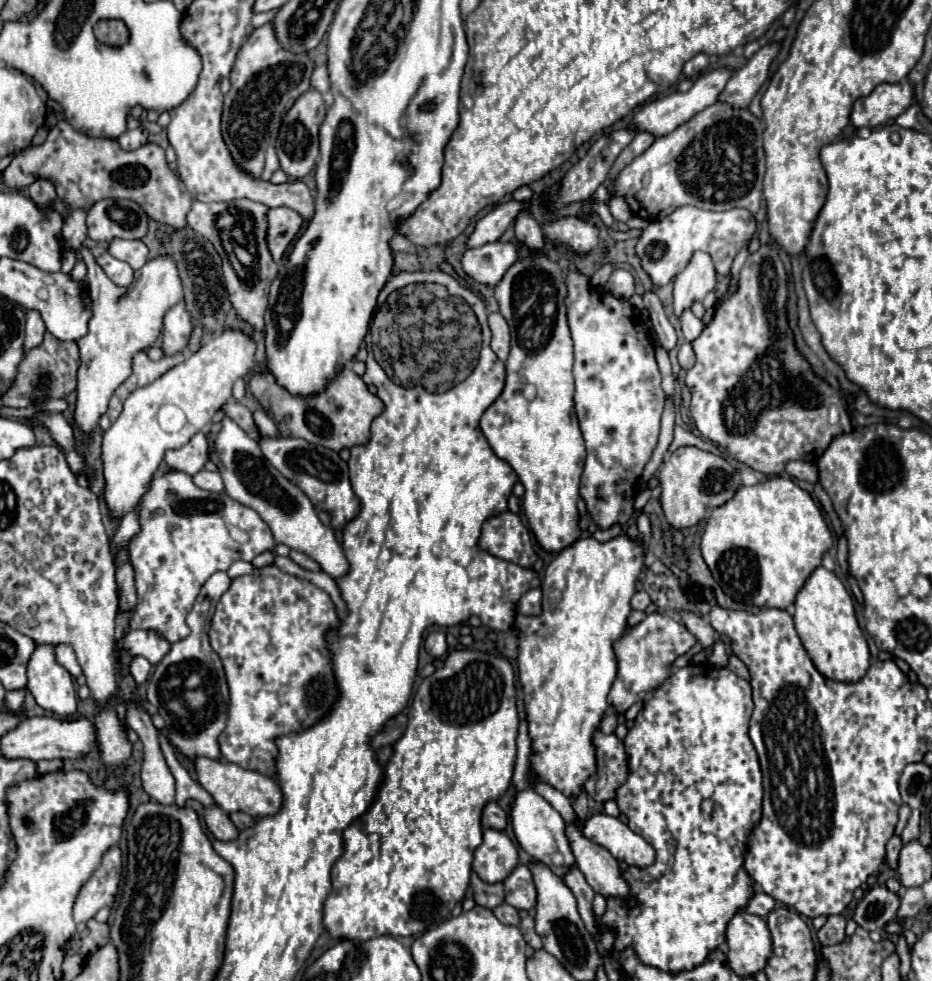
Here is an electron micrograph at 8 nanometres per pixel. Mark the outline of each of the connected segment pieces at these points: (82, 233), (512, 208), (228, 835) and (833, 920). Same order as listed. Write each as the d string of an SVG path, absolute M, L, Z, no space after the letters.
M76 209L70 215L64 215L64 225L62 225L62 237L72 249L80 249L82 241L86 239L86 211Z
M508 201L508 203L500 203L496 205L486 217L482 217L476 223L474 233L468 239L468 247L480 247L486 245L490 241L498 241L500 235L506 231L506 227L516 219L518 213L530 209L530 201L522 203L522 201Z
M208 807L204 811L204 819L206 819L208 829L214 833L214 837L218 841L234 841L234 839L238 839L240 831L234 827L228 813L224 813L220 807Z
M830 915L826 925L818 931L818 941L820 945L836 945L846 939L846 919L842 915Z

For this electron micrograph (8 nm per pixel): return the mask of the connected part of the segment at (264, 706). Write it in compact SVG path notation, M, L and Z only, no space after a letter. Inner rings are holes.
M276 565L254 569L252 575L232 579L228 591L218 601L210 627L210 645L220 655L230 685L230 717L220 735L222 757L242 769L258 771L270 779L278 779L276 739L288 733L300 733L322 721L338 699L336 677L332 671L332 655L328 651L328 633L336 631L340 619L328 593L310 581L282 573Z

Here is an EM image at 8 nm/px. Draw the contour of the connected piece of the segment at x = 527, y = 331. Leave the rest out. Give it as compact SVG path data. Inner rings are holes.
M530 253L526 259L520 259L516 261L508 271L506 275L502 277L502 281L496 285L496 299L500 303L500 313L502 317L508 321L510 325L510 331L512 331L512 347L510 347L510 357L506 361L506 387L502 391L502 395L490 405L490 409L482 415L482 421L480 421L480 427L482 427L482 433L486 435L490 447L494 449L494 453L508 461L512 465L512 469L518 473L518 479L522 481L524 485L524 497L522 497L522 505L524 505L524 513L526 513L526 519L528 519L528 525L536 537L536 541L540 543L540 547L544 551L550 551L550 553L560 553L562 549L570 547L578 537L580 537L580 515L578 515L578 507L576 507L576 501L578 501L578 489L580 489L580 475L582 475L582 467L584 467L584 439L582 439L582 433L580 433L580 427L576 425L576 419L574 419L574 425L572 425L572 411L574 411L574 377L572 377L572 361L574 361L574 355L572 355L572 339L570 339L570 331L568 331L568 325L566 325L566 305L564 305L564 299L566 299L566 283L564 283L564 275L562 275L562 269L558 265L554 265L544 253Z

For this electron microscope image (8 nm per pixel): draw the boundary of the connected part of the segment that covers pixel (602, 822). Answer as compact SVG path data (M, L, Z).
M598 813L584 823L584 837L594 841L596 845L608 849L612 857L624 861L634 867L650 867L656 859L654 847L646 843L640 835L630 831L620 819L610 817L606 813Z

